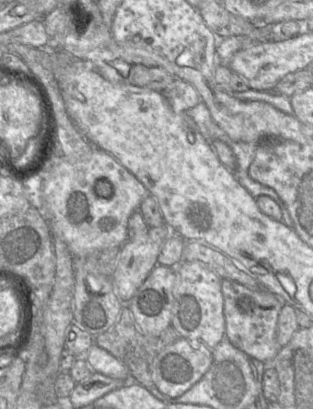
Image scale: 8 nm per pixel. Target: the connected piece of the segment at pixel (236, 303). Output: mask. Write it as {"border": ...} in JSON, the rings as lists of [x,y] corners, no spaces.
{"border":[[[222,279],[221,288],[224,300],[225,337],[248,356],[266,365],[271,364],[282,348],[276,339],[276,331],[278,316],[285,303],[265,289],[253,290],[229,279]]]}

